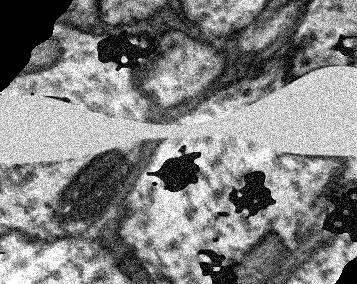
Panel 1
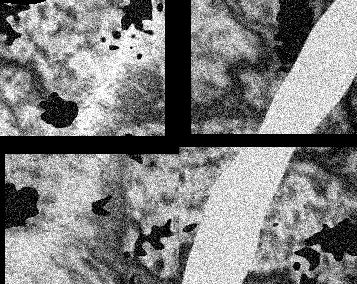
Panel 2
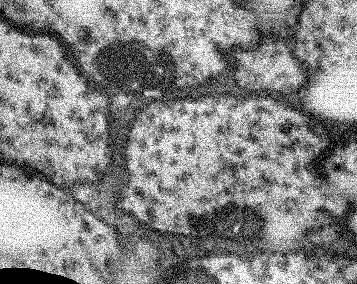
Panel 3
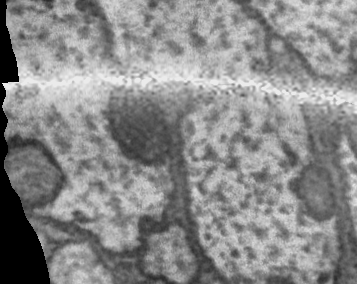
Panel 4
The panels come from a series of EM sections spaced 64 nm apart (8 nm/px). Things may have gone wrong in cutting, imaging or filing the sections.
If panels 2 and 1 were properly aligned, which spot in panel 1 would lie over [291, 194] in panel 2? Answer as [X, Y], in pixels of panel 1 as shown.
[231, 142]

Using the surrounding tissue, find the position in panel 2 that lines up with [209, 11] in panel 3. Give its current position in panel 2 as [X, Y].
[224, 29]

